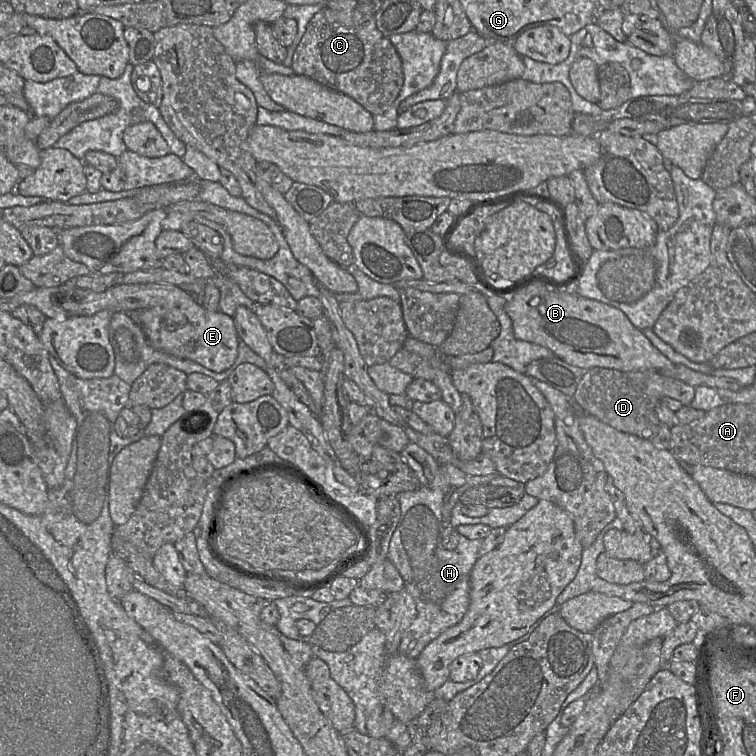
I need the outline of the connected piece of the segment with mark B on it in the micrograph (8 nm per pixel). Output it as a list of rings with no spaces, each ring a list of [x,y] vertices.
[[[532,283],[507,298],[505,311],[512,321],[516,339],[544,346],[557,358],[576,367],[585,369],[601,367],[624,372],[645,370],[659,372],[672,369],[675,365],[652,345],[644,333],[636,328],[621,310],[578,294],[569,294],[565,290],[545,283]]]

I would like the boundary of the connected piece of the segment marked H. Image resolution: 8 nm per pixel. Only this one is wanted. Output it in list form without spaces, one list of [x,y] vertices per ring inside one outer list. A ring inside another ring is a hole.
[[[420,487],[415,491],[405,491],[397,495],[400,505],[400,519],[391,537],[387,559],[391,561],[399,571],[405,589],[411,594],[416,603],[417,617],[403,632],[398,647],[398,653],[405,650],[409,656],[415,654],[415,659],[421,651],[446,629],[458,624],[468,610],[470,604],[470,573],[480,558],[478,555],[483,539],[470,540],[459,534],[456,529],[453,533],[458,540],[454,550],[447,550],[442,545],[442,531],[444,519],[442,519],[442,505],[445,489],[430,489]]]

